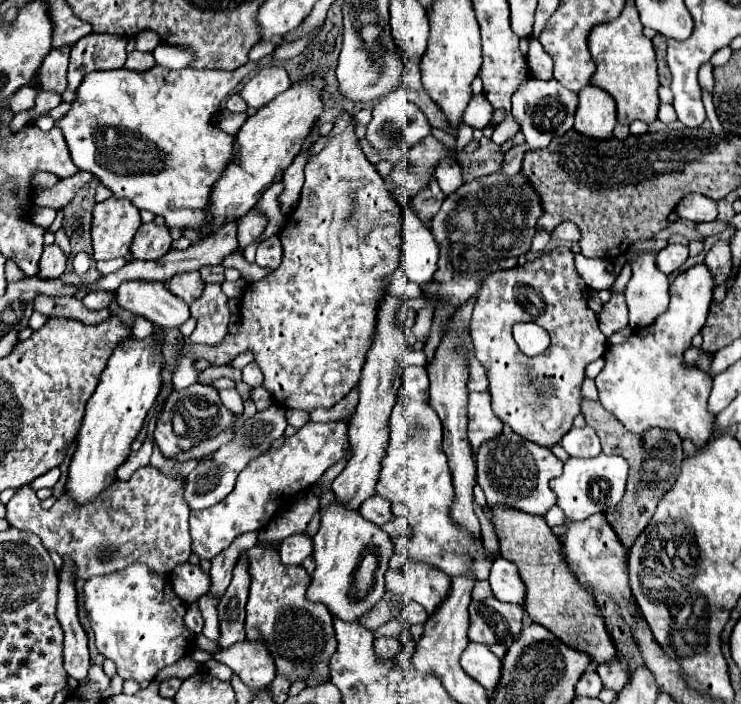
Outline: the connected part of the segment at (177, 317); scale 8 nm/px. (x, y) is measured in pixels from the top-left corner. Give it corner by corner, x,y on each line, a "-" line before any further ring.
124,282
118,290
116,302
124,308
130,310
134,314
140,314
144,318
148,318
154,326
160,328
180,328
188,318
190,318
190,308
188,304
184,304
178,296
174,296
162,282

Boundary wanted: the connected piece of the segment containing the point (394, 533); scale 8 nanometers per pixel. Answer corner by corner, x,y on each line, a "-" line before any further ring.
392,518
390,522
386,522
386,524
382,526
382,530
390,536
392,542
394,542
398,536
402,536
402,534
400,534
400,524
406,528
406,536
410,536
410,528
408,528
408,522
406,522
404,518

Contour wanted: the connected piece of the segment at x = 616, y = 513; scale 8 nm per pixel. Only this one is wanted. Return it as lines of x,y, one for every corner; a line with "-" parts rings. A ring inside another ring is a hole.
582,402
582,414
592,426
602,442
602,452
604,454
620,454
628,460
630,464
630,476
628,476
628,486
624,494
624,502
616,506
616,510
608,510
606,520
620,538
622,546
630,550
630,546
636,542
640,536
640,530
644,530
654,514
654,508
658,500
664,496
666,490
670,490
680,474
680,466
684,460
682,452
682,440
674,432
664,432
664,430
648,430
648,434
632,434
620,426
620,422
608,414
600,402

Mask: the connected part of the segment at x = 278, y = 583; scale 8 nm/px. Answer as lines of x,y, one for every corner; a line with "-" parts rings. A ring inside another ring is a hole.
256,544
246,551
250,556
250,596
246,604
246,636
266,638
274,656
278,674
286,674
292,682
306,678
306,686
330,682
328,662
336,650
332,616
320,604
306,600
310,576
304,566
280,564
278,544

